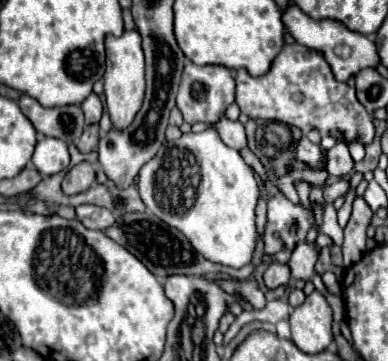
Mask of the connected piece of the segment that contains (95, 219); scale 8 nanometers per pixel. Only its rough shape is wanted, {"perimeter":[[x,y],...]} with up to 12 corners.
{"perimeter":[[94,204],[78,206],[76,216],[86,228],[106,230],[114,214]]}

